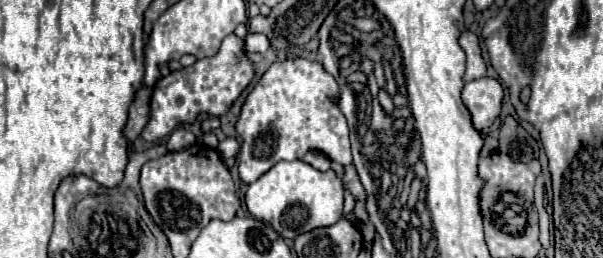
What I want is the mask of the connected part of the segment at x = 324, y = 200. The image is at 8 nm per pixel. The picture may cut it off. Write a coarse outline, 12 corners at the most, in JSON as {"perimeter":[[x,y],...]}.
{"perimeter":[[277,162],[247,188],[247,210],[283,238],[341,218],[345,188],[365,202],[343,176]]}

